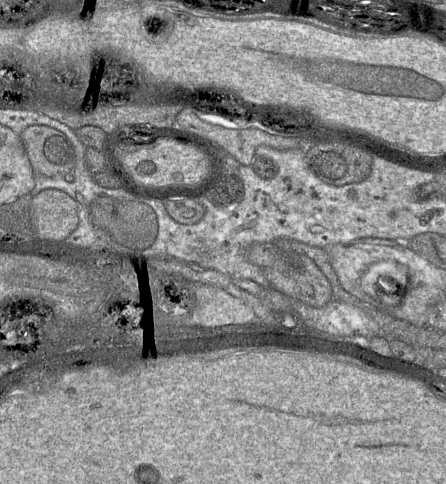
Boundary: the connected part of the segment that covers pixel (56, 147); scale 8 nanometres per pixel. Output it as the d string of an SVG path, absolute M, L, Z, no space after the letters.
M29 126L20 135L35 174L65 176L75 166L75 149L60 131L48 126Z

